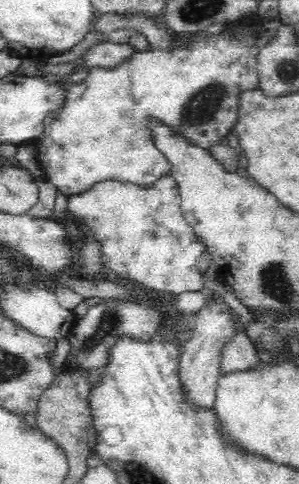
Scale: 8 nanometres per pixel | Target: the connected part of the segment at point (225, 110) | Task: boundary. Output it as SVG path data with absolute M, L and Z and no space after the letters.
M243 16L239 21L231 22L231 28L225 27L217 35L203 37L197 36L195 40L189 44L178 42L177 45L173 44L171 52L165 52L150 46L150 49L145 52L135 52L131 58L127 58L125 62L113 66L113 68L90 68L83 81L69 86L66 90L67 100L63 103L63 108L59 112L49 112L49 116L45 118L45 130L37 140L34 140L36 145L36 157L39 162L40 168L44 173L43 177L46 178L51 184L54 184L59 192L62 192L67 197L75 194L81 194L85 190L89 190L93 184L108 180L117 180L119 182L133 183L140 187L150 187L154 182L159 180L159 177L165 174L171 174L171 165L165 158L165 155L155 146L153 135L149 124L157 121L158 124L167 124L176 134L182 138L187 138L193 141L193 144L198 147L209 149L211 145L220 143L223 137L227 137L237 124L239 118L239 98L244 90L251 90L258 88L258 72L257 72L257 55L260 48L257 46L257 39L259 38L259 30L254 30L252 26L256 23L253 17Z

